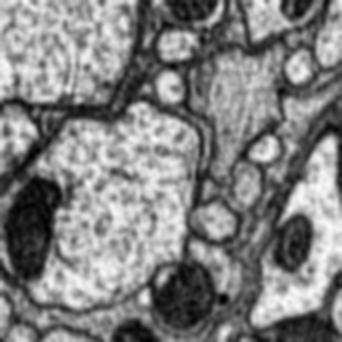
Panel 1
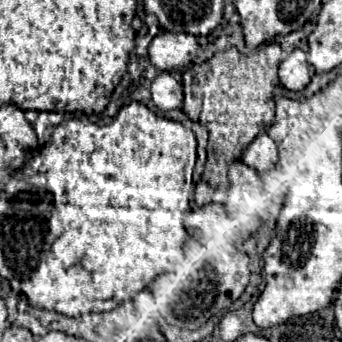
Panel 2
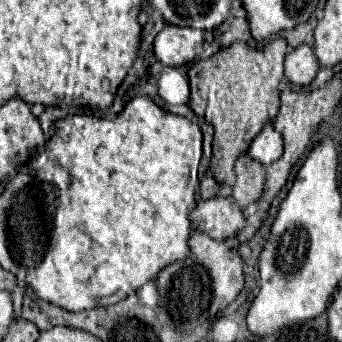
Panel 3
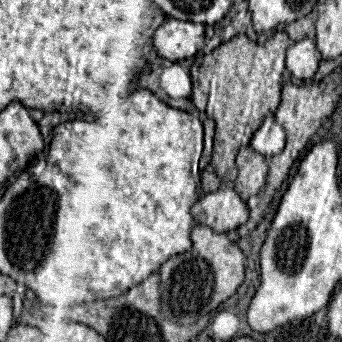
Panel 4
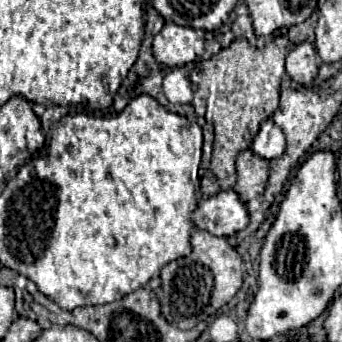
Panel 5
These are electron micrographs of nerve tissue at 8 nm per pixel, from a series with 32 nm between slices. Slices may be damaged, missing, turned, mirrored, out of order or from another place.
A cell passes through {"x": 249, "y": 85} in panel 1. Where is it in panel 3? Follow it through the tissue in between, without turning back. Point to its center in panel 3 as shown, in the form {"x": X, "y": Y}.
{"x": 236, "y": 91}

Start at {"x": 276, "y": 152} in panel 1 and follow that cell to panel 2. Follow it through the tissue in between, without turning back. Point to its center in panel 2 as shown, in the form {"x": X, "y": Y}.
{"x": 262, "y": 154}

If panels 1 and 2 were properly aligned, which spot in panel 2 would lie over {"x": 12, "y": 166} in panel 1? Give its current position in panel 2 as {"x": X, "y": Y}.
{"x": 7, "y": 171}

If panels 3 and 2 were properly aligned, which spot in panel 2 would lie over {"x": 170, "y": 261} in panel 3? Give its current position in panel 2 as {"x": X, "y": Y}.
{"x": 167, "y": 268}

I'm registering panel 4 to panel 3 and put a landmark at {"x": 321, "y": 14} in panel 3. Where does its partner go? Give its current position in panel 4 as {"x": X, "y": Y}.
{"x": 322, "y": 8}

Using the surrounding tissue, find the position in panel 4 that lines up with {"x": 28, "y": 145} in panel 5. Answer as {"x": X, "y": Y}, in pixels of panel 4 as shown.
{"x": 27, "y": 151}

